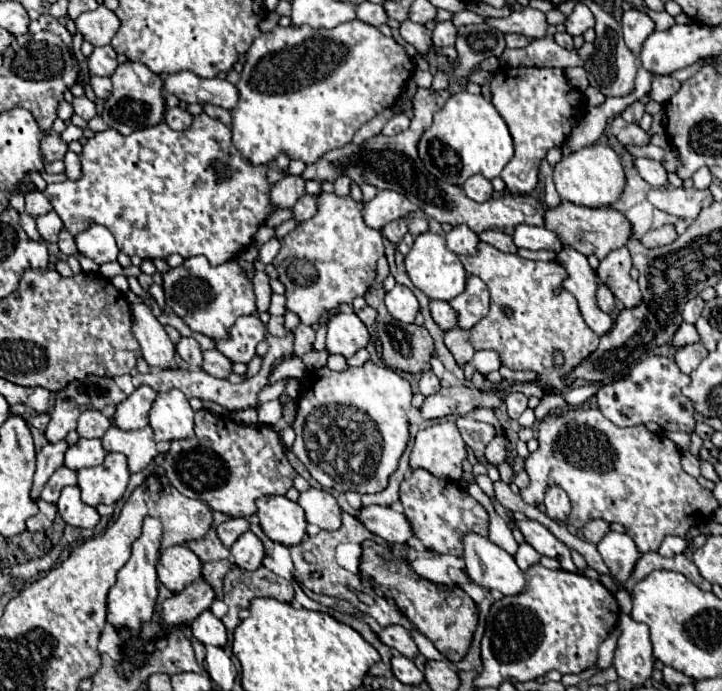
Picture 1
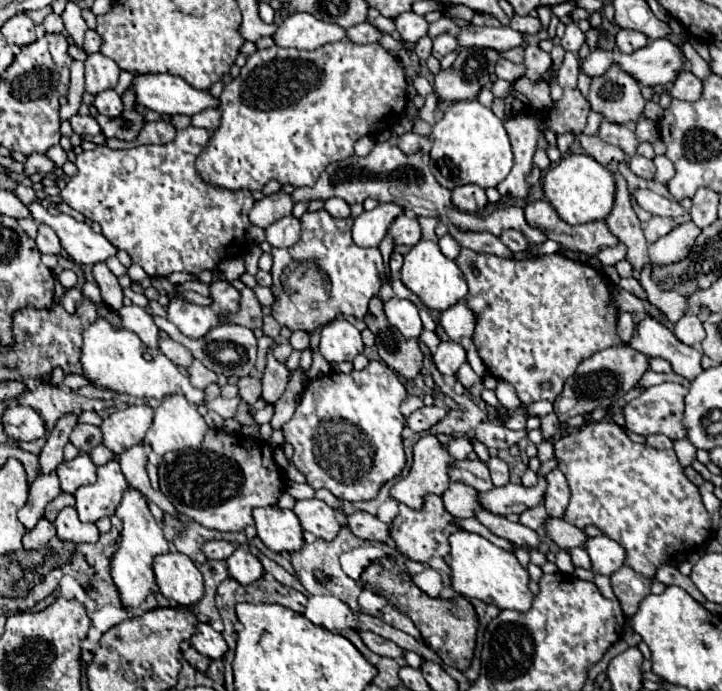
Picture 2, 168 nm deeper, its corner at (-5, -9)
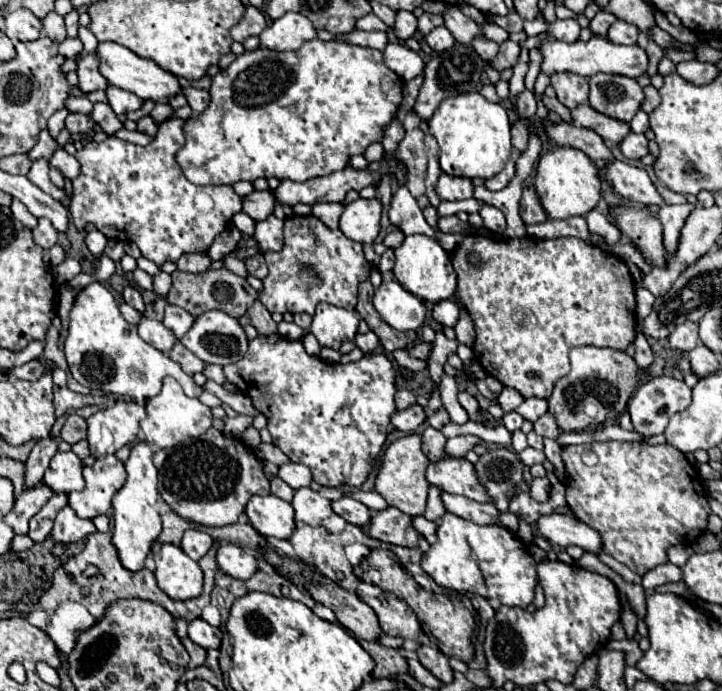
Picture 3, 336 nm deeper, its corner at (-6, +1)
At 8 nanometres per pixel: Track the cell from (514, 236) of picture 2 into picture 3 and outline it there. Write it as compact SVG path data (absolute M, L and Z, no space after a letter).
M483 204L481 210L479 210L481 218L483 218L483 226L491 232L497 232L497 234L503 234L505 232L505 216L499 208L491 206L491 204Z

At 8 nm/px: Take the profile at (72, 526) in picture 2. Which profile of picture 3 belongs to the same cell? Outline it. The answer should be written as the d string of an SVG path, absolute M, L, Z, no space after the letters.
M65 506L57 518L55 518L55 526L51 530L51 538L55 542L61 542L61 544L71 544L71 542L79 542L83 540L85 536L93 534L95 532L95 526L91 520L83 520L79 518L71 506Z

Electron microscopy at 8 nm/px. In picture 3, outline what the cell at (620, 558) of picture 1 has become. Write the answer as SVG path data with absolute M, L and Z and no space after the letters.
M547 514L539 516L537 528L543 538L547 538L551 544L557 544L561 548L567 548L571 544L581 546L587 552L601 552L601 538L591 530L587 524L579 522L575 516L567 514Z

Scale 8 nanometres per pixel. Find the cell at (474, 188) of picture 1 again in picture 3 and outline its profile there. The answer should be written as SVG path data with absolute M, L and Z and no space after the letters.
M441 174L435 192L441 200L465 200L473 196L473 184L469 178L451 178L447 174Z

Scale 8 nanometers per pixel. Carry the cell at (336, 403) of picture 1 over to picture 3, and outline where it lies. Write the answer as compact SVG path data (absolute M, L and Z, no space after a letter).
M257 336L249 340L249 350L243 358L233 364L223 366L225 378L243 394L253 400L253 406L267 418L267 430L273 436L273 444L279 446L293 462L305 464L313 480L321 486L341 486L349 484L359 488L369 470L373 468L373 460L379 456L381 446L385 444L389 432L391 414L395 408L395 372L387 356L369 354L359 362L349 364L331 364L319 360L317 356L309 356L301 344L301 340L285 340L267 342L265 336Z

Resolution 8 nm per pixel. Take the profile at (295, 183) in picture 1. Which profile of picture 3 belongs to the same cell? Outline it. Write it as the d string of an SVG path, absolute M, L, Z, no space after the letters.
M253 190L249 196L243 198L243 212L255 222L265 220L273 212L273 206L275 206L275 198L271 198L271 190L265 192Z

